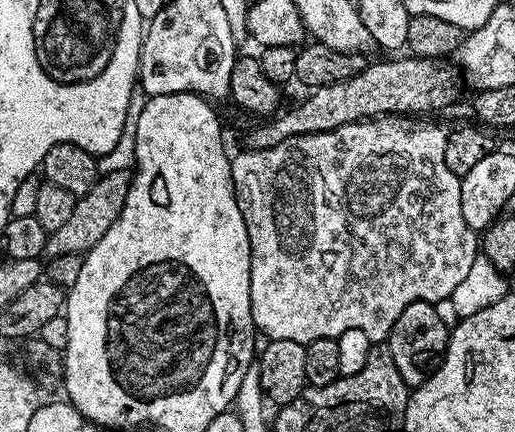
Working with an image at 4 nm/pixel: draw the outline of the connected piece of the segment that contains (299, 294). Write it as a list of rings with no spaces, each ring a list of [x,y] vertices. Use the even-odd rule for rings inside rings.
[[[413,120],[357,121],[327,133],[296,135],[292,139],[284,139],[284,143],[276,143],[276,147],[233,154],[230,170],[234,194],[248,227],[250,306],[254,327],[259,334],[267,333],[266,337],[271,341],[295,340],[296,343],[306,346],[309,341],[329,337],[337,339],[344,331],[359,329],[368,335],[370,342],[382,343],[389,338],[396,319],[400,319],[400,311],[404,311],[408,303],[445,302],[468,276],[472,263],[480,255],[480,237],[475,230],[468,227],[468,223],[464,223],[464,210],[460,207],[462,179],[454,174],[444,159],[447,130],[437,129],[434,125],[413,125],[410,121]]]

